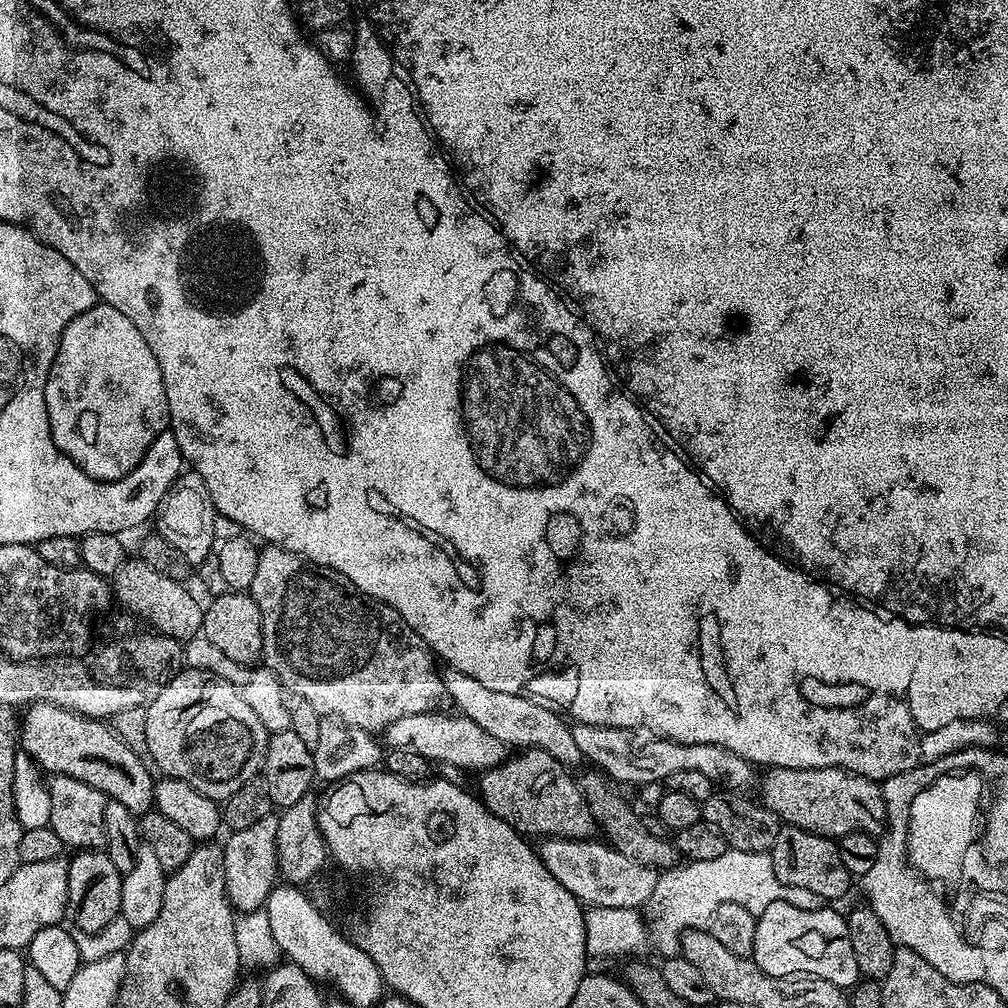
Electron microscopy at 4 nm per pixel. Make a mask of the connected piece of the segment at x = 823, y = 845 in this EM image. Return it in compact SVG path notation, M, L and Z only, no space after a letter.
M791 826L781 827L778 838L774 838L774 846L770 850L772 861L774 862L774 874L786 886L802 886L802 890L810 890L810 894L818 894L821 901L836 902L848 892L848 887L853 887L854 877L852 873L846 870L842 863L842 854L840 853L837 841L827 836L819 836L813 832L807 832L801 828Z

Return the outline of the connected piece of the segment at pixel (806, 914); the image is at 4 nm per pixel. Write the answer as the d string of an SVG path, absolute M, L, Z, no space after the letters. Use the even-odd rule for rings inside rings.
M785 900L766 906L756 917L750 959L771 976L817 976L839 988L854 989L861 974L850 946L847 922L832 908L835 907L798 910L798 906L790 906Z

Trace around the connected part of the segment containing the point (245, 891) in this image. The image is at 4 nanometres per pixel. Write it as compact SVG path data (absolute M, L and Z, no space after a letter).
M276 814L258 818L258 822L246 826L246 830L229 831L228 841L223 841L226 894L237 913L261 911L278 883L276 835L279 821L279 815Z

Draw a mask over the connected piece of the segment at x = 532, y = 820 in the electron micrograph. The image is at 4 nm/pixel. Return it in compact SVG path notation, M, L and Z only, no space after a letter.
M523 749L519 754L505 759L503 764L486 768L479 773L478 795L495 816L502 818L525 837L537 832L540 838L557 840L586 840L597 835L594 814L582 794L579 783L562 762L550 758L546 750Z

